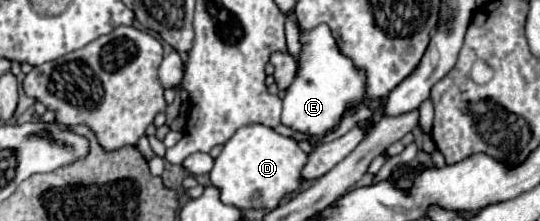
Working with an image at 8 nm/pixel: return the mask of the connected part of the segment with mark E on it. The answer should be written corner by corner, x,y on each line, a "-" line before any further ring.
325,24
313,28
311,32
301,32
301,44
303,50
299,70
293,84
287,88
287,96
283,98
281,122
303,134
323,136
335,124
339,124
349,106
359,106
363,102
365,76
363,72
355,70
351,60
339,52

